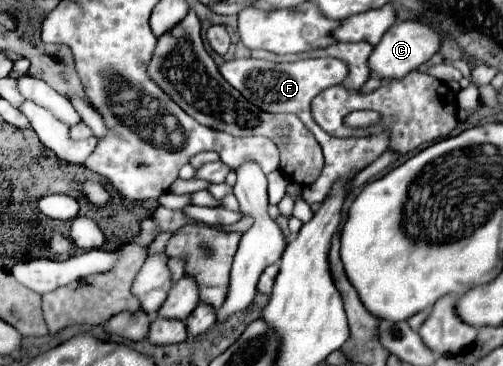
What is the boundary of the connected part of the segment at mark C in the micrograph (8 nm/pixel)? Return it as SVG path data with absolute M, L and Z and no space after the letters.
M407 20L407 22L393 24L387 30L387 34L381 38L381 42L373 48L373 52L371 52L367 62L369 62L369 70L371 70L373 78L379 78L383 82L391 82L391 80L401 80L409 72L417 70L437 50L439 50L439 36L429 26L423 26L419 22L409 22Z

